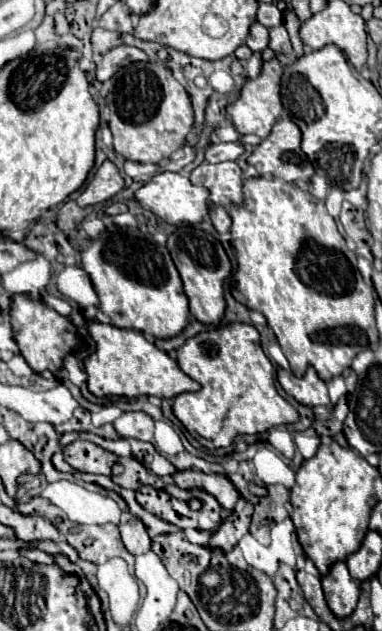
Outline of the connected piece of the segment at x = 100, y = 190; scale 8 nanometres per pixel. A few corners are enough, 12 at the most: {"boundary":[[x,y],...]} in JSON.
{"boundary":[[105,161],[83,189],[79,207],[103,203],[123,187],[119,169]]}

